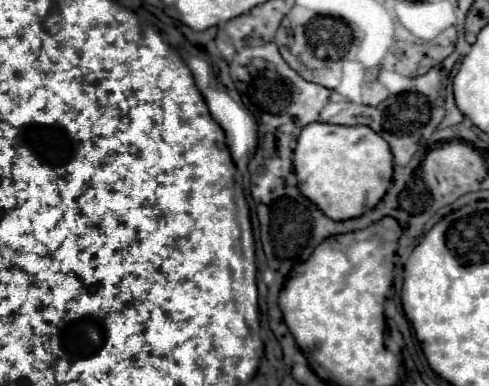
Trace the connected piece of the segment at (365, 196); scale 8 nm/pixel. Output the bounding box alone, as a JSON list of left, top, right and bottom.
[293,122,393,220]

